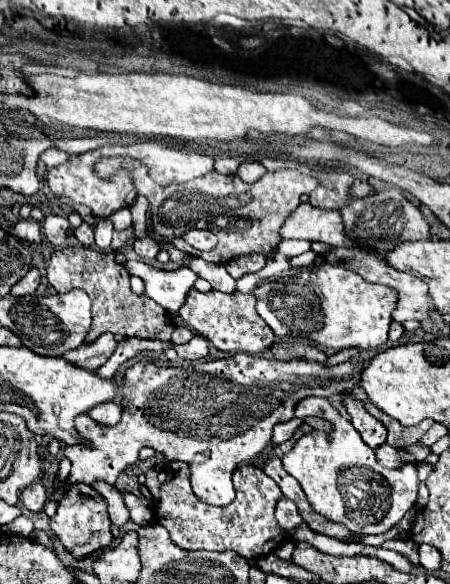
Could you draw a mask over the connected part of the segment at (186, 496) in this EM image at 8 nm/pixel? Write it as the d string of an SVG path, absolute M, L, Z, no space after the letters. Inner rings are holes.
M169 462L165 466L165 474L167 474L167 480L161 484L159 488L159 500L155 502L155 516L157 516L157 522L171 534L171 540L185 548L185 550L233 550L237 552L239 556L247 558L247 560L255 560L263 554L269 554L273 550L277 550L285 540L287 540L287 532L277 526L277 520L275 520L275 504L277 500L283 496L277 482L271 480L261 468L255 468L251 464L245 464L241 468L235 470L233 474L233 486L235 486L235 500L227 506L209 506L209 504L203 504L191 490L191 484L189 484L189 466L183 464L183 462Z

